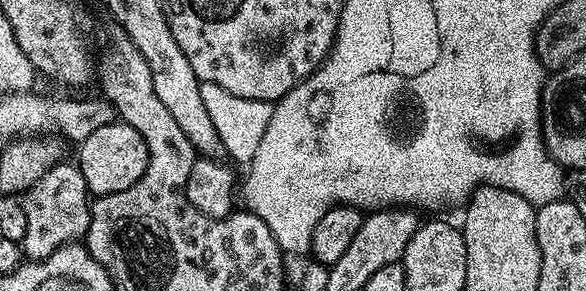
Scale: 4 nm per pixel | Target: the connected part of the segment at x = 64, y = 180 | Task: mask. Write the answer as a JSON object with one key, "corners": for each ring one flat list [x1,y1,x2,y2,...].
{"corners":[[59,161,49,167,21,196,24,214,28,216,28,229,20,244,25,258,30,261,52,257,61,247,78,243,85,236,90,224,92,196,86,189,84,173,77,162]]}

